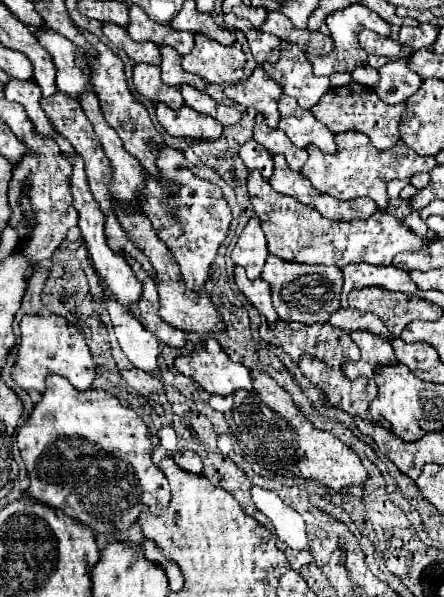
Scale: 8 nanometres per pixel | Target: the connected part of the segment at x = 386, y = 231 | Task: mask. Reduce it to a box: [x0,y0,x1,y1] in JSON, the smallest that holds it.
[248,170,428,266]

